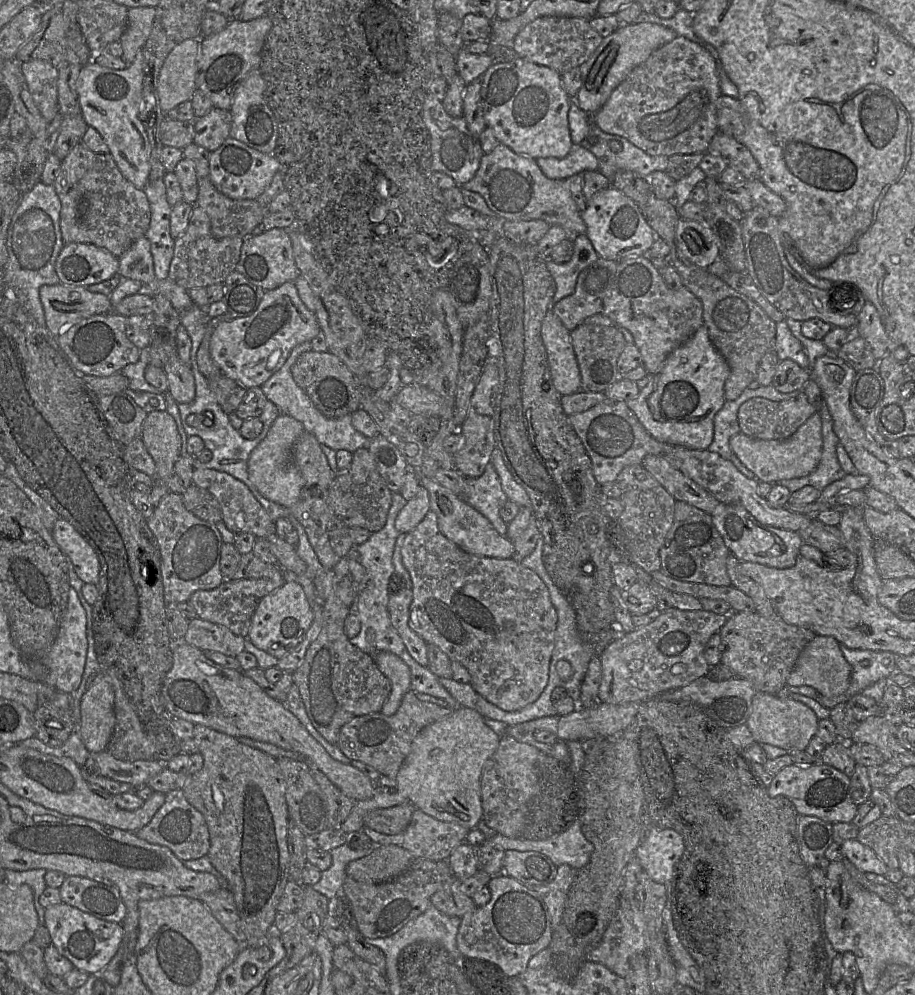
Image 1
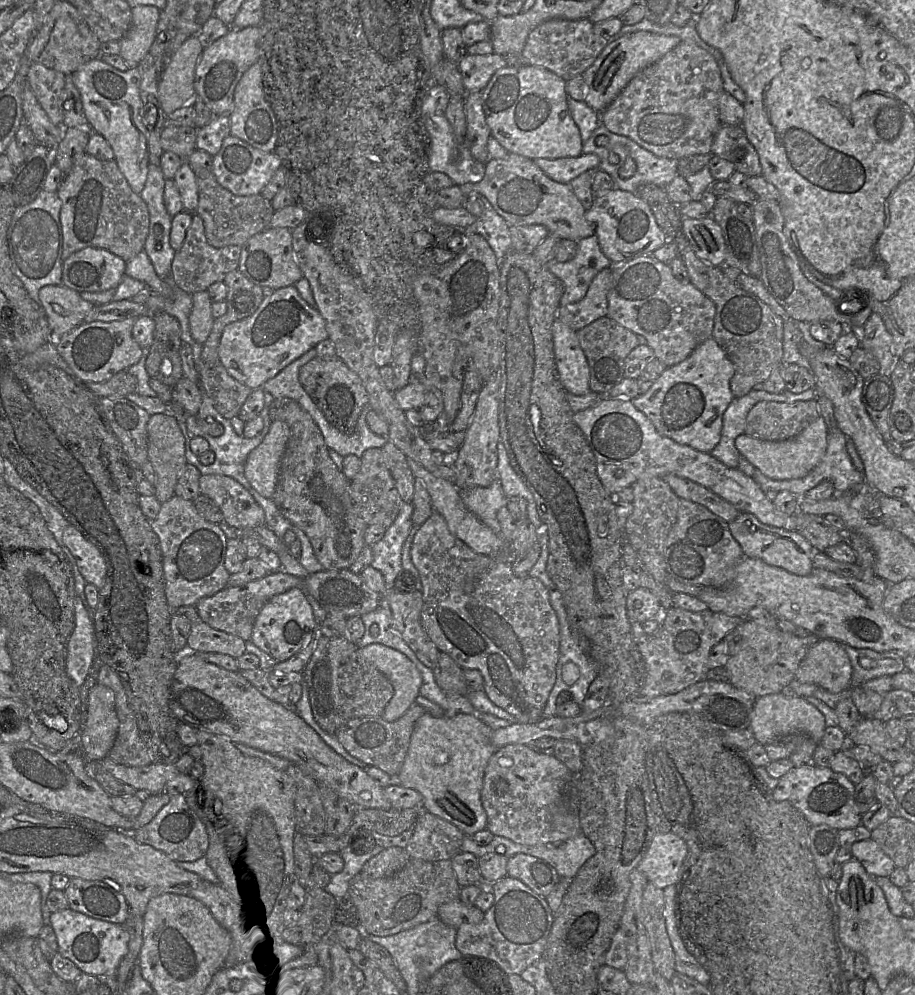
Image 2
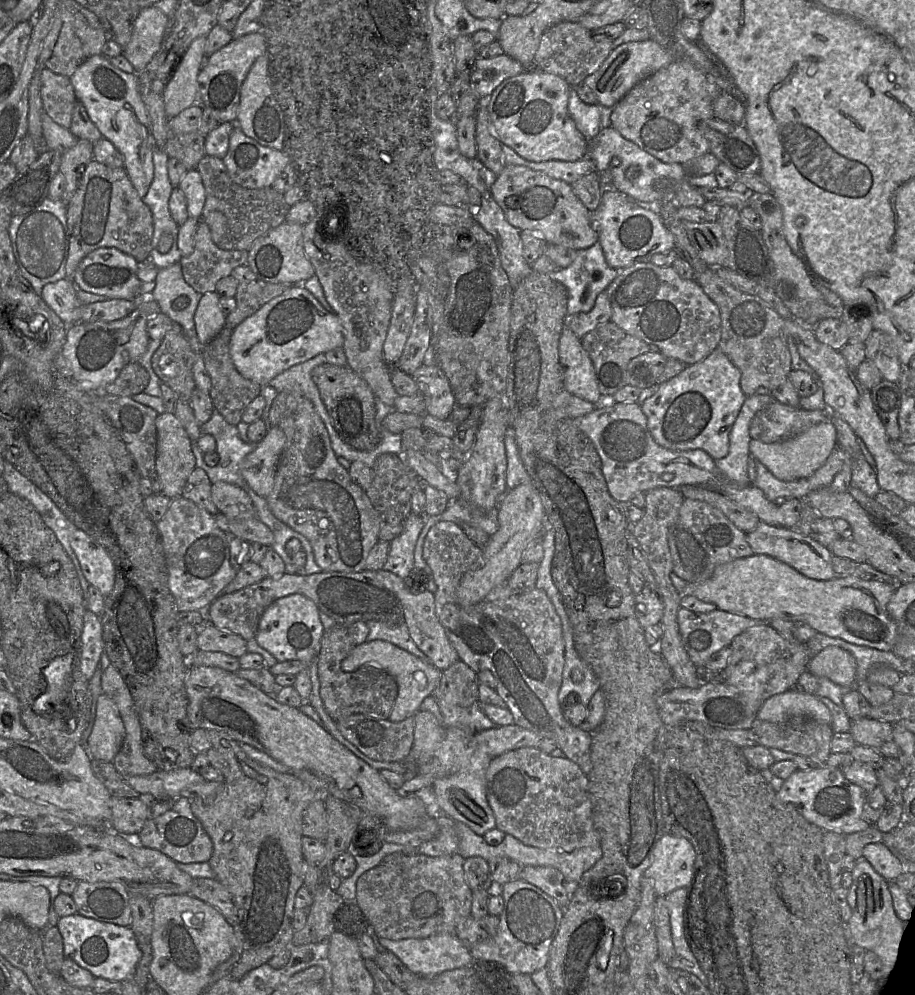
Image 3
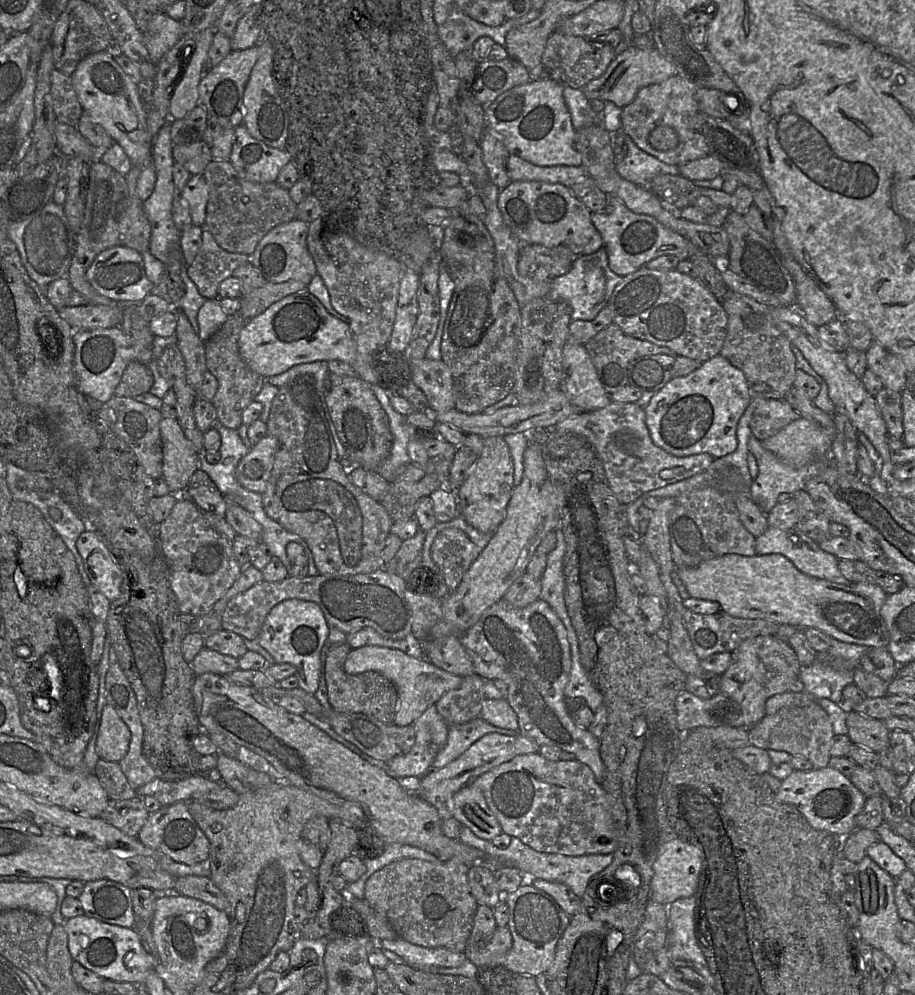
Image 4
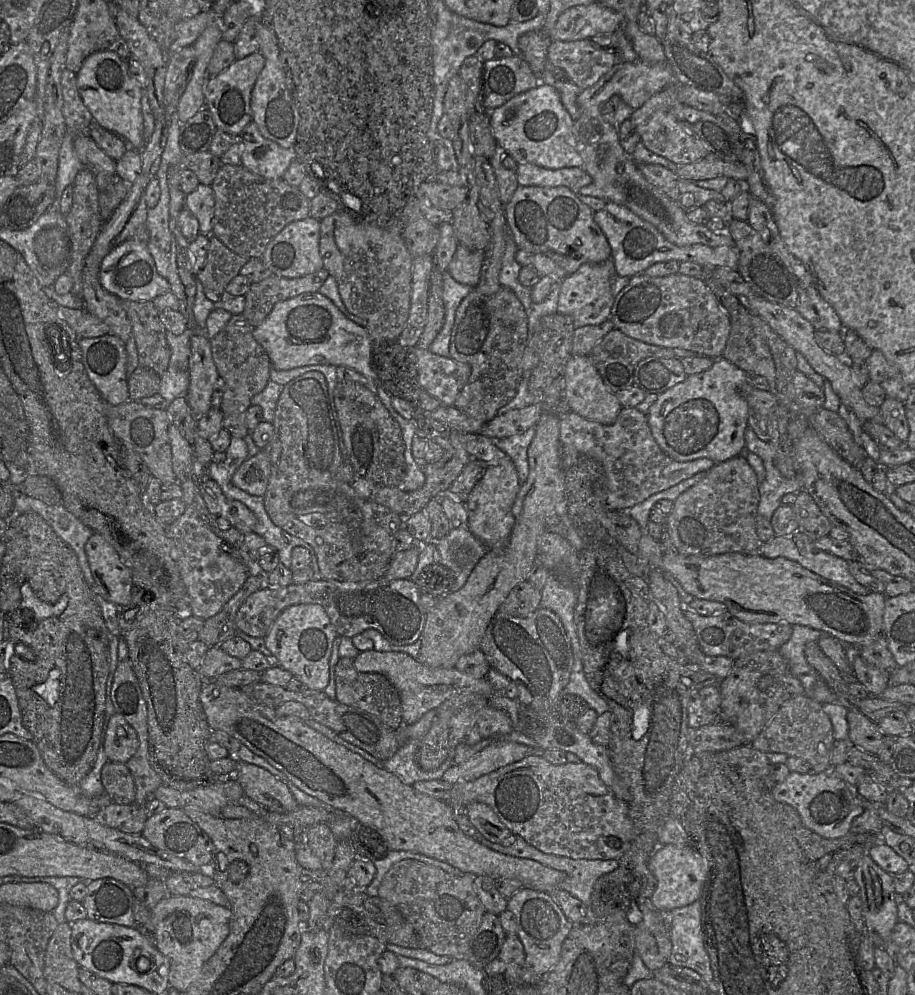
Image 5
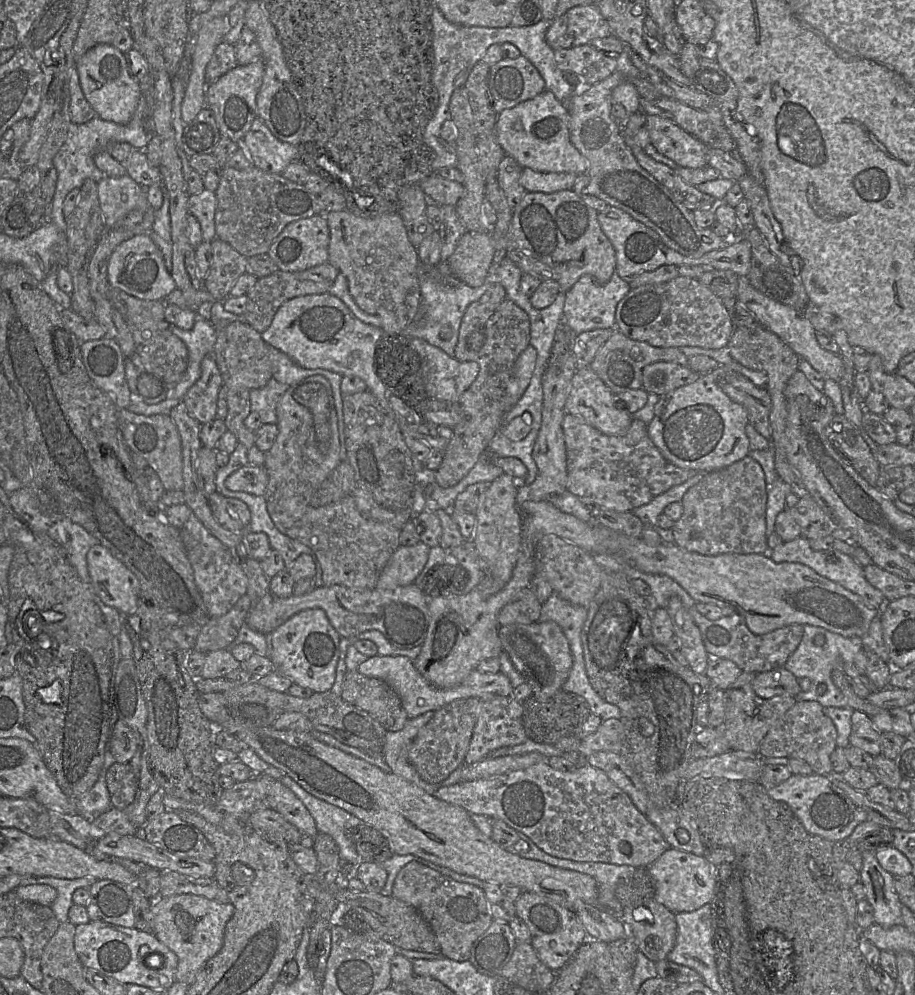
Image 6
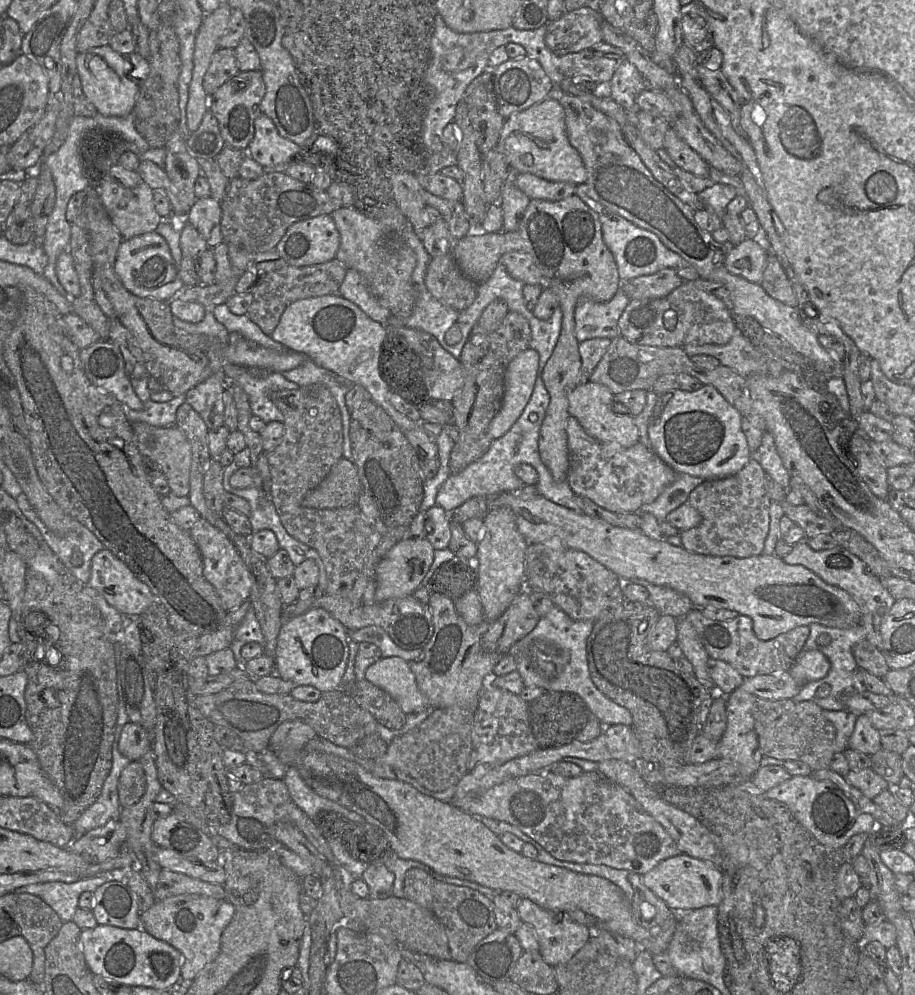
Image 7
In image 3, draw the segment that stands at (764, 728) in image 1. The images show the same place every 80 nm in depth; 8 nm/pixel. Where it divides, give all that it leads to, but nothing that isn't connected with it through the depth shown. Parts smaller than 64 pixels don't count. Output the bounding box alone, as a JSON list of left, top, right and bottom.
[756,690,831,725]

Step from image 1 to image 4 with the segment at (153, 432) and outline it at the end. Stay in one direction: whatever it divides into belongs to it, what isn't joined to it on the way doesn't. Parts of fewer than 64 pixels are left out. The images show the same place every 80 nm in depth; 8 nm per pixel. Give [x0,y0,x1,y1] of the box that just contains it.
[160,418,200,494]

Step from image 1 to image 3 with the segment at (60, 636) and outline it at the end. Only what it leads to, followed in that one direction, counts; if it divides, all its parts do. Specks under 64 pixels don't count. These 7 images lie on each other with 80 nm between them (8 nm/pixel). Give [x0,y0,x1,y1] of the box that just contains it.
[79,610,103,681]

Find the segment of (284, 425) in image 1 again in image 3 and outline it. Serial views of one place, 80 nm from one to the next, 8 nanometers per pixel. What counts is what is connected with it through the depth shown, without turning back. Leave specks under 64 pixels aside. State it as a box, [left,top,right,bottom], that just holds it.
[240,426,286,498]

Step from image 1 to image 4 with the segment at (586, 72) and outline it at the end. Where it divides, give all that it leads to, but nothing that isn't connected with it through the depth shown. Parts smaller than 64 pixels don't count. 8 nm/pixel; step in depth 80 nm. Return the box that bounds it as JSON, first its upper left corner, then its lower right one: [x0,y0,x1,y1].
[583,45,675,107]

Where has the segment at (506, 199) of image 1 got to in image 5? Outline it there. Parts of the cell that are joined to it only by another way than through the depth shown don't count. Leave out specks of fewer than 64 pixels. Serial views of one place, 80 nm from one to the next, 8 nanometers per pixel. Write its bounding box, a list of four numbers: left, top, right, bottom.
[504,185,611,276]

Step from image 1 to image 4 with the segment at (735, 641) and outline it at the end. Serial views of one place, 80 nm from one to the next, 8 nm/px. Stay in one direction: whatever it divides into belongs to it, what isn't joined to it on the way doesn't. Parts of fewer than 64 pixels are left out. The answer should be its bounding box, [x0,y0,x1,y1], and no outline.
[719,635,801,728]

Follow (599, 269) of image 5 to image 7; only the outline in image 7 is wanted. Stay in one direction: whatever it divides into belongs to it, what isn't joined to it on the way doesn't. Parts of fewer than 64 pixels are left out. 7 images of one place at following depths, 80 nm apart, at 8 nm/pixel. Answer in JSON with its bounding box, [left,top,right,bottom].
[574,288,629,343]

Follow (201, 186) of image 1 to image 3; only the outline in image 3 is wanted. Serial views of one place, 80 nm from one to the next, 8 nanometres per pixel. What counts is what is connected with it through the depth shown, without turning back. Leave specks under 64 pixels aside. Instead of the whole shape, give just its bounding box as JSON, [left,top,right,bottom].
[196,154,291,251]

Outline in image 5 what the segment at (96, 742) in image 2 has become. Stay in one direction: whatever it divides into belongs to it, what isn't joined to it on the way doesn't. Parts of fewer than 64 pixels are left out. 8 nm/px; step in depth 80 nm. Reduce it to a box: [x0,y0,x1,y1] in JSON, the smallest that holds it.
[102,712,139,763]

